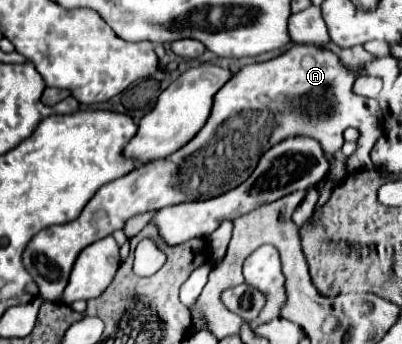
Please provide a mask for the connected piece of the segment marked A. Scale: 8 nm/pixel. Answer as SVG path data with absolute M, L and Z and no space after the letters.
M299 43L291 45L287 51L283 51L279 57L263 61L263 63L251 63L241 67L215 95L213 111L203 125L203 129L179 151L173 155L141 165L127 173L125 177L119 177L107 185L103 185L95 197L85 205L83 213L77 217L77 221L55 225L49 229L43 229L33 237L29 247L25 249L23 263L33 281L39 287L39 297L45 301L61 301L63 289L69 283L69 273L73 269L73 263L81 249L87 245L99 241L101 237L107 237L115 229L123 229L125 221L137 213L163 209L167 205L177 205L183 201L199 201L199 199L211 199L217 195L227 193L229 189L241 185L257 167L259 157L269 151L273 145L291 139L307 135L311 139L317 139L323 147L323 153L329 159L345 163L345 157L341 153L343 147L343 131L347 127L379 127L379 109L375 99L359 97L353 93L353 83L357 79L357 73L347 67L333 51L321 49L315 45Z

